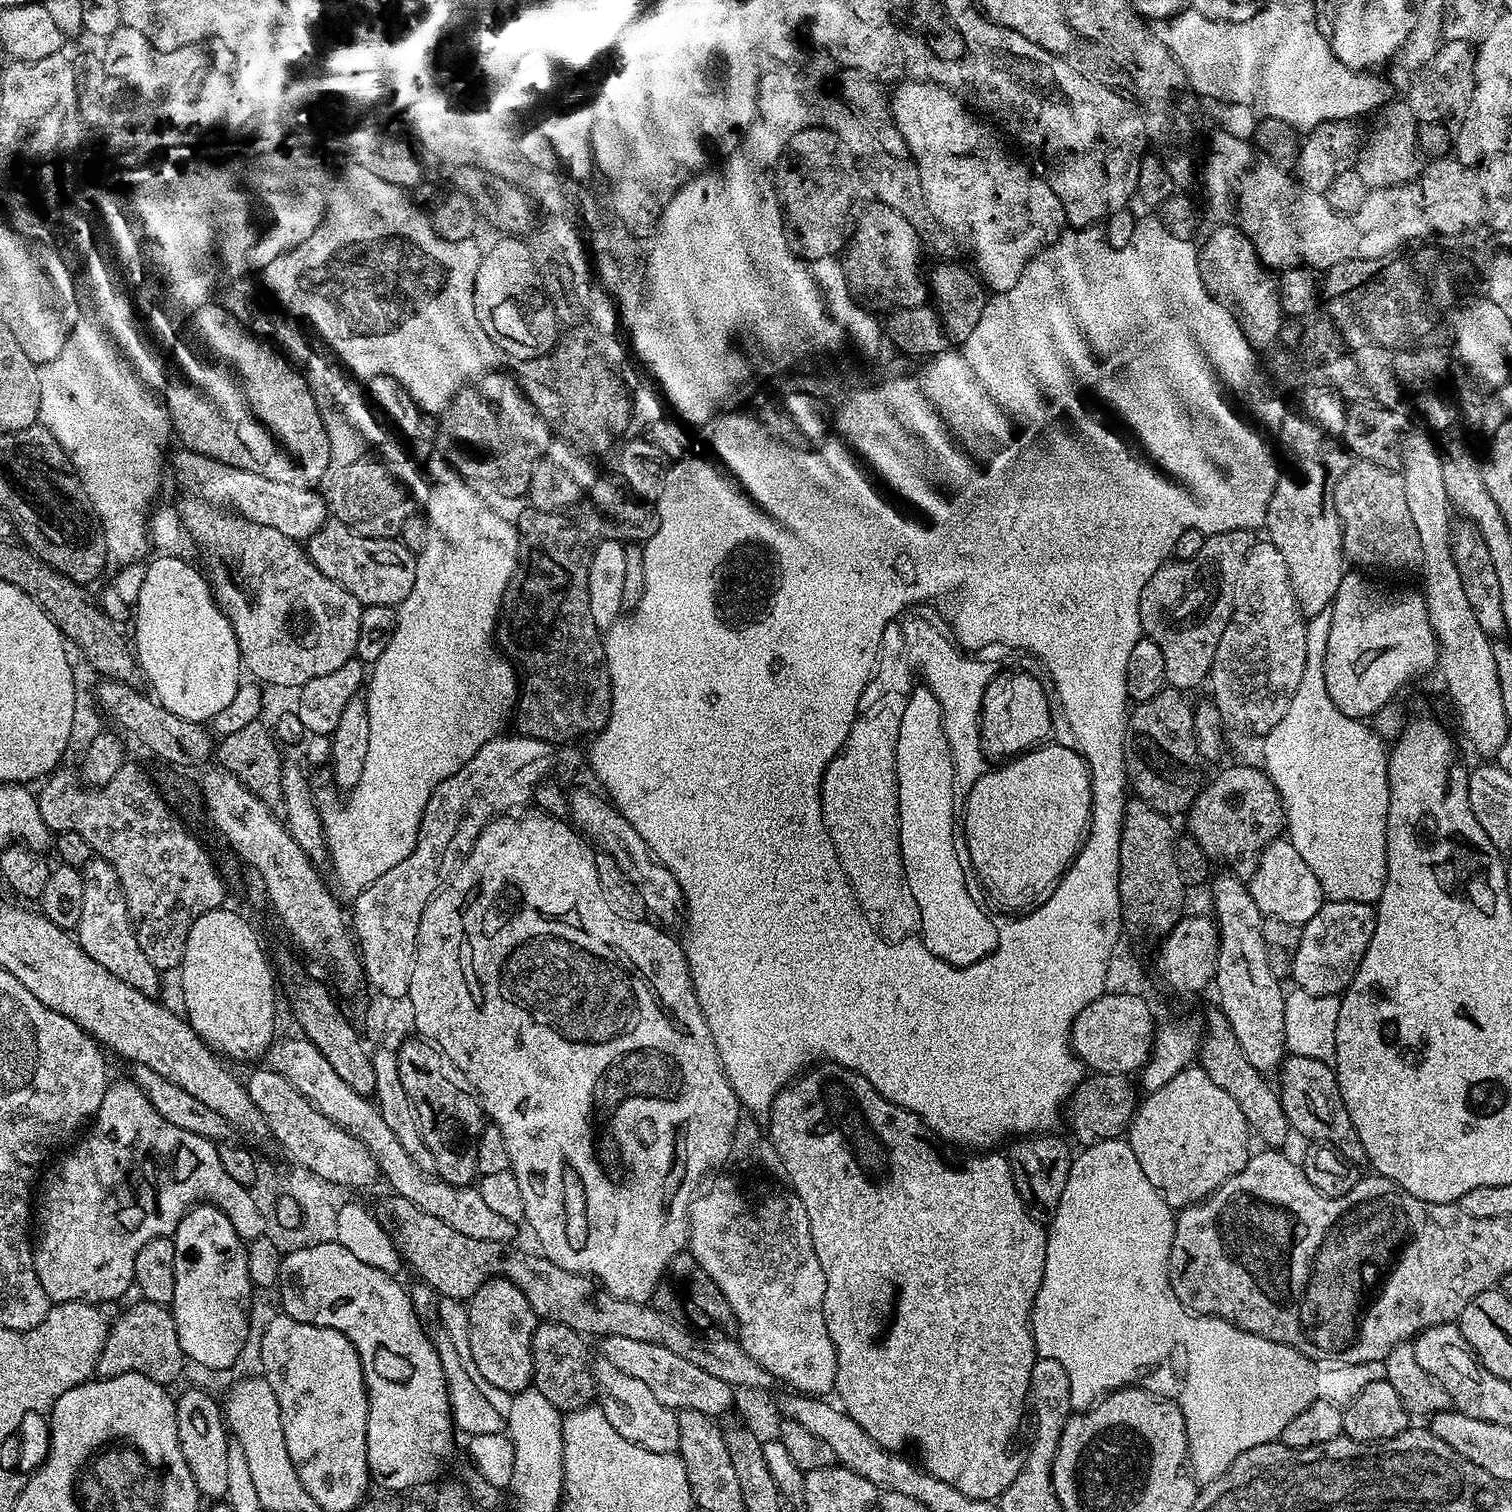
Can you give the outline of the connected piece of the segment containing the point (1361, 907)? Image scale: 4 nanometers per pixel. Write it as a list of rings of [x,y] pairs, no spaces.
[[[1325,899],[1324,905],[1300,929],[1298,950],[1292,959],[1291,979],[1295,987],[1315,996],[1343,993],[1362,962],[1376,929],[1376,908],[1372,904]]]

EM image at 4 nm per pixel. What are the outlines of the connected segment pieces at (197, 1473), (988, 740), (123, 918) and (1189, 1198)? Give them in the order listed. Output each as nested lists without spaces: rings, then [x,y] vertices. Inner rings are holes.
[[[188,1388],[181,1396],[175,1397],[176,1421],[178,1422],[178,1438],[182,1446],[182,1458],[190,1466],[190,1474],[194,1478],[194,1486],[200,1491],[201,1497],[208,1502],[220,1502],[226,1494],[226,1481],[228,1480],[230,1462],[228,1461],[228,1446],[230,1432],[226,1427],[226,1421],[221,1405],[208,1392],[200,1388]]]
[[[1009,670],[998,673],[987,686],[980,705],[980,743],[985,753],[989,757],[1010,758],[1031,749],[1051,733],[1051,713],[1042,686],[1034,677],[1028,674],[1012,674]]]
[[[99,858],[89,860],[83,868],[84,885],[82,886],[82,918],[74,930],[74,935],[83,950],[98,966],[102,966],[110,974],[122,978],[144,996],[155,997],[160,988],[158,969],[142,954],[142,946],[138,946],[136,932],[128,918],[128,903],[122,894],[120,879],[110,866],[110,862]]]
[[[1199,1066],[1182,1069],[1166,1086],[1148,1092],[1139,1101],[1132,1123],[1126,1129],[1126,1139],[1138,1158],[1138,1166],[1142,1166],[1142,1174],[1150,1178],[1150,1186],[1154,1186],[1162,1194],[1162,1198],[1173,1210],[1188,1208],[1191,1204],[1211,1196],[1222,1182],[1226,1182],[1242,1166],[1246,1166],[1250,1155],[1248,1136],[1250,1129],[1248,1120],[1242,1114],[1238,1102],[1230,1098],[1230,1094],[1222,1086],[1218,1086],[1204,1073]]]

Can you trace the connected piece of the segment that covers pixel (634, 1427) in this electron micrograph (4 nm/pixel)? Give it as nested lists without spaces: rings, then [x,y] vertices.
[[[605,1358],[592,1364],[592,1376],[596,1379],[595,1399],[598,1406],[610,1418],[610,1426],[630,1442],[655,1452],[676,1452],[678,1442],[678,1418],[676,1412],[658,1402],[650,1386],[638,1378],[632,1378],[626,1370],[620,1370],[614,1362]]]

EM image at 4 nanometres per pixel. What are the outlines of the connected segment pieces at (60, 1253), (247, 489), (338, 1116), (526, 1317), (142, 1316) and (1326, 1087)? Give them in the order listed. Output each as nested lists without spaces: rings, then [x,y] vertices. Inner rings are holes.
[[[135,1079],[120,1080],[109,1083],[104,1089],[102,1098],[96,1115],[91,1117],[90,1125],[92,1129],[61,1158],[57,1164],[52,1164],[48,1168],[48,1173],[44,1176],[44,1181],[39,1181],[38,1195],[34,1200],[34,1228],[40,1233],[34,1236],[34,1251],[32,1261],[38,1274],[38,1282],[42,1282],[42,1290],[46,1290],[49,1301],[65,1304],[71,1300],[82,1300],[85,1304],[99,1305],[100,1300],[116,1300],[129,1287],[133,1287],[136,1275],[134,1274],[134,1258],[138,1258],[138,1250],[150,1242],[150,1238],[159,1236],[171,1237],[175,1233],[178,1222],[190,1208],[195,1208],[197,1204],[214,1204],[222,1209],[226,1214],[229,1225],[234,1226],[234,1232],[244,1239],[244,1242],[251,1241],[254,1236],[252,1224],[248,1220],[256,1220],[260,1216],[260,1208],[256,1205],[256,1200],[251,1196],[249,1185],[234,1182],[226,1170],[222,1170],[222,1158],[219,1147],[211,1139],[190,1133],[189,1130],[182,1130],[179,1126],[174,1126],[168,1122],[151,1104],[150,1098],[140,1088]]]
[[[180,450],[173,460],[171,457],[170,468],[171,471],[172,468],[176,471],[176,476],[182,483],[188,484],[193,497],[199,497],[213,506],[228,507],[244,519],[270,526],[297,542],[307,542],[330,516],[327,499],[321,493],[319,496],[315,487],[303,488],[290,486],[286,482],[274,482],[274,478],[262,478],[262,474],[235,468],[187,450]]]
[[[273,1039],[268,1046],[267,1060],[267,1067],[271,1071],[284,1076],[313,1104],[320,1100],[320,1096],[324,1096],[324,1109],[321,1112],[367,1146],[376,1160],[379,1173],[388,1176],[388,1184],[393,1188],[391,1191],[395,1195],[414,1202],[414,1206],[426,1210],[426,1214],[434,1214],[434,1218],[446,1222],[446,1226],[458,1230],[458,1234],[466,1234],[466,1238],[508,1242],[508,1239],[515,1234],[517,1225],[511,1220],[502,1218],[502,1214],[494,1214],[494,1210],[486,1206],[479,1187],[447,1184],[442,1179],[435,1180],[428,1177],[420,1170],[410,1160],[405,1150],[402,1150],[401,1143],[384,1122],[379,1109],[367,1097],[347,1086],[346,1082],[335,1073],[330,1062],[308,1039]]]
[[[499,1274],[491,1277],[479,1290],[472,1295],[472,1299],[466,1304],[469,1314],[470,1326],[470,1346],[471,1361],[475,1361],[477,1370],[480,1371],[481,1378],[485,1383],[492,1384],[511,1394],[518,1393],[523,1388],[532,1384],[532,1339],[534,1330],[538,1323],[538,1317],[526,1294],[518,1290],[518,1286],[513,1280]]]
[[[139,1302],[129,1312],[124,1312],[109,1327],[108,1337],[102,1346],[102,1354],[96,1363],[95,1375],[100,1378],[137,1372],[165,1386],[180,1376],[186,1365],[186,1357],[178,1342],[178,1330],[174,1326],[171,1311],[165,1305]]]
[[[1288,1054],[1278,1069],[1279,1076],[1278,1091],[1289,1129],[1295,1135],[1297,1132],[1298,1135],[1305,1136],[1305,1141],[1328,1144],[1350,1158],[1350,1162],[1357,1166],[1363,1165],[1366,1157],[1362,1138],[1358,1138],[1358,1130],[1354,1130],[1354,1122],[1350,1122],[1350,1114],[1342,1102],[1335,1067],[1327,1060]]]

